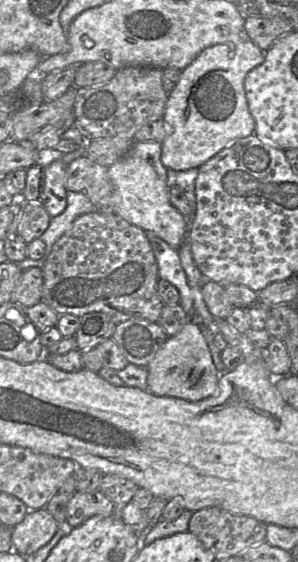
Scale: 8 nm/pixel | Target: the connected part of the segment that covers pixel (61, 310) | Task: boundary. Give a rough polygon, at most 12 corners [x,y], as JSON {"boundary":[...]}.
{"boundary":[[77,217],[41,271],[59,316],[157,322],[146,232]]}

